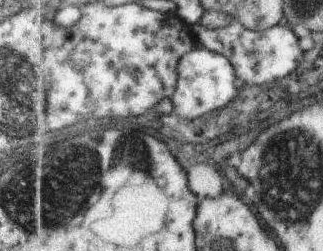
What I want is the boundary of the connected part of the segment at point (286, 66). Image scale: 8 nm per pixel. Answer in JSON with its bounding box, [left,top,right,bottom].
[193,23,307,85]

